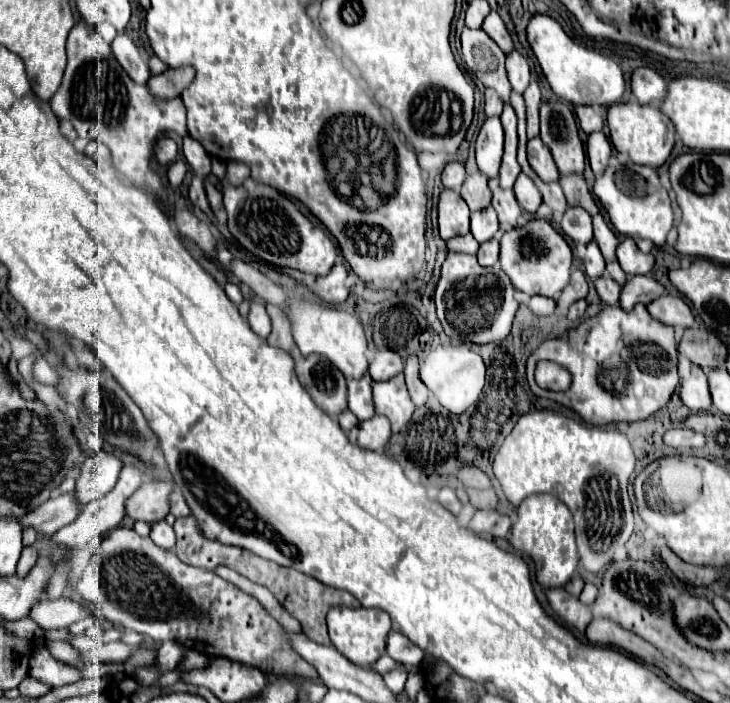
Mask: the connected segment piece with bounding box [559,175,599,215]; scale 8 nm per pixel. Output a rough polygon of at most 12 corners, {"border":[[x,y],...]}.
{"border":[[561,175],[569,205],[599,211],[583,175]]}

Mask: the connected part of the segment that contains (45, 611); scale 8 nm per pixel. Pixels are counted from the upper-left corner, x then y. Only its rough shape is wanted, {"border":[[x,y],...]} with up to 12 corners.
{"border":[[75,599],[39,601],[29,617],[43,629],[69,629],[89,613]]}

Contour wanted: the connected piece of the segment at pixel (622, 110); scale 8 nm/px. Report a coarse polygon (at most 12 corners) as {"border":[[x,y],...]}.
{"border":[[655,105],[609,107],[611,143],[635,163],[661,167],[675,129]]}

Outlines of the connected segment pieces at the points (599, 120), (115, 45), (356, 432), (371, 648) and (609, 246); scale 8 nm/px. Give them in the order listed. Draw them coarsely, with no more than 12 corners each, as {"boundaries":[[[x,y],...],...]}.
{"boundaries":[[[575,107],[587,135],[603,131],[605,119],[595,107]],[[119,33],[111,49],[137,83],[151,79],[149,65],[131,37]],[[373,415],[349,431],[363,449],[381,449],[389,437],[389,419]],[[335,605],[335,649],[367,667],[385,653],[391,619],[381,609]],[[601,213],[593,217],[593,233],[605,261],[615,259],[619,237]]]}

